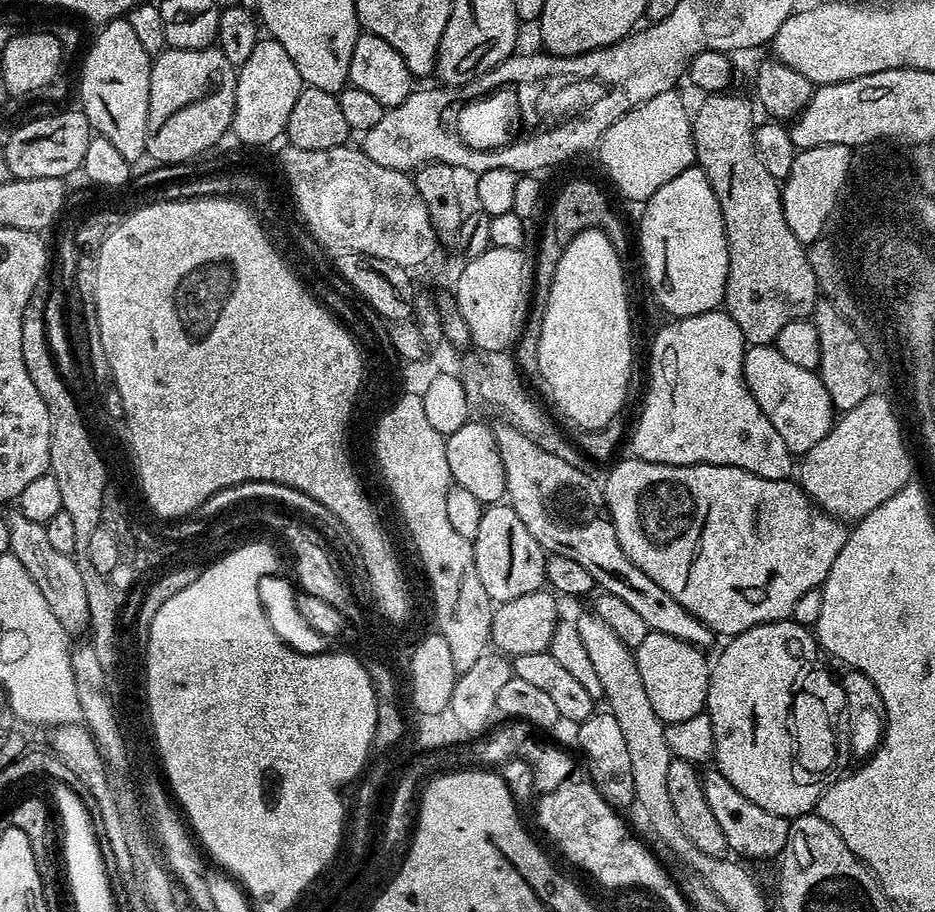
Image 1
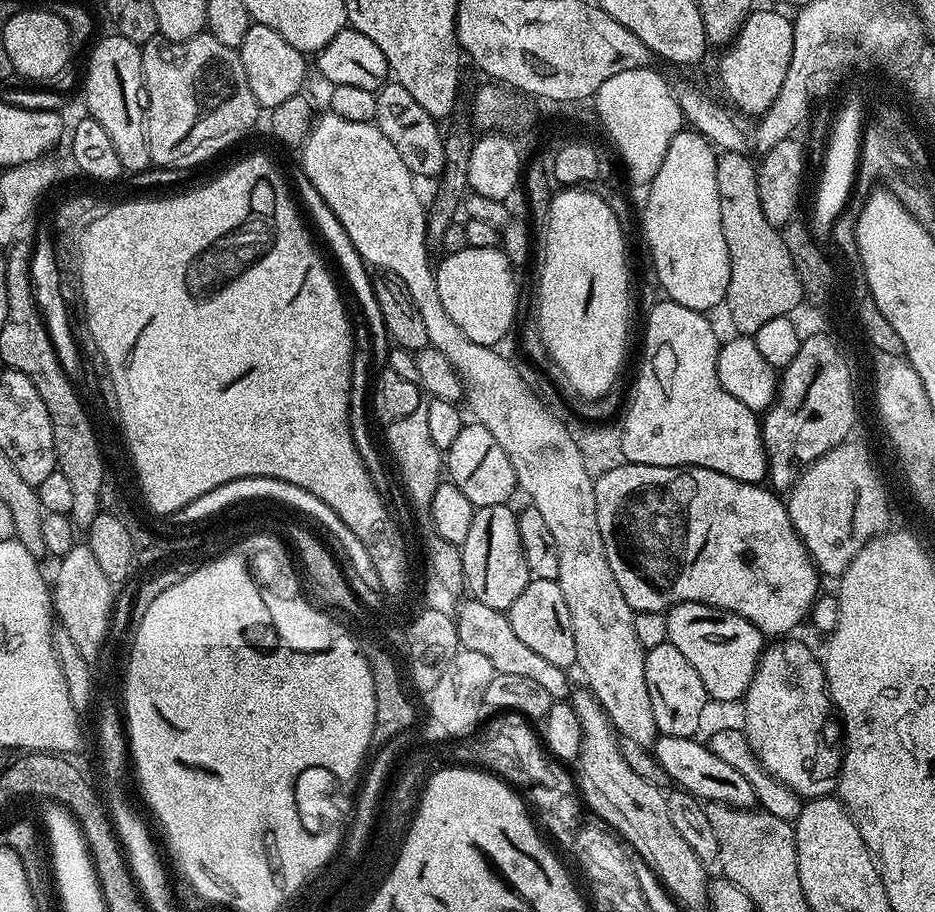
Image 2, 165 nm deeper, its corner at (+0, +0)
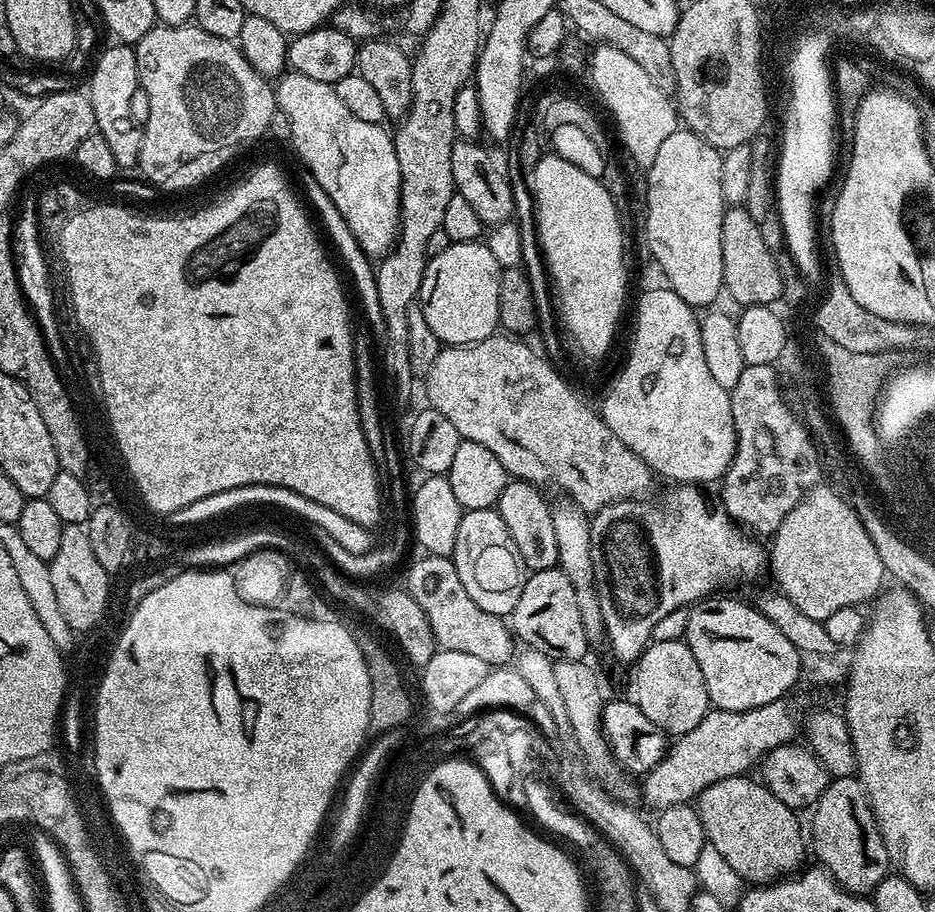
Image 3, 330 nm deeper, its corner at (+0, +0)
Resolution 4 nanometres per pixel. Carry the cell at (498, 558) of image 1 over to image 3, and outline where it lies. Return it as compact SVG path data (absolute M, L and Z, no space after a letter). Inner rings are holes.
M495 507L465 511L458 526L458 542L454 542L450 558L458 570L458 578L462 578L462 586L466 586L466 594L470 594L482 610L501 618L511 617L530 572L522 562L522 554L518 554L518 546L514 546L514 538L510 538L510 530L506 530L506 522L502 522Z

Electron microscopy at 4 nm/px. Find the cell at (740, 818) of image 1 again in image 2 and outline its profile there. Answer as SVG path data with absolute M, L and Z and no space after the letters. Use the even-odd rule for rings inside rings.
M657 735L654 745L656 760L660 763L660 768L672 780L677 780L679 787L695 796L702 802L711 802L713 804L728 804L732 808L751 808L757 803L754 787L729 763L722 762L712 749L708 748L703 739L693 738L691 736L662 736Z

